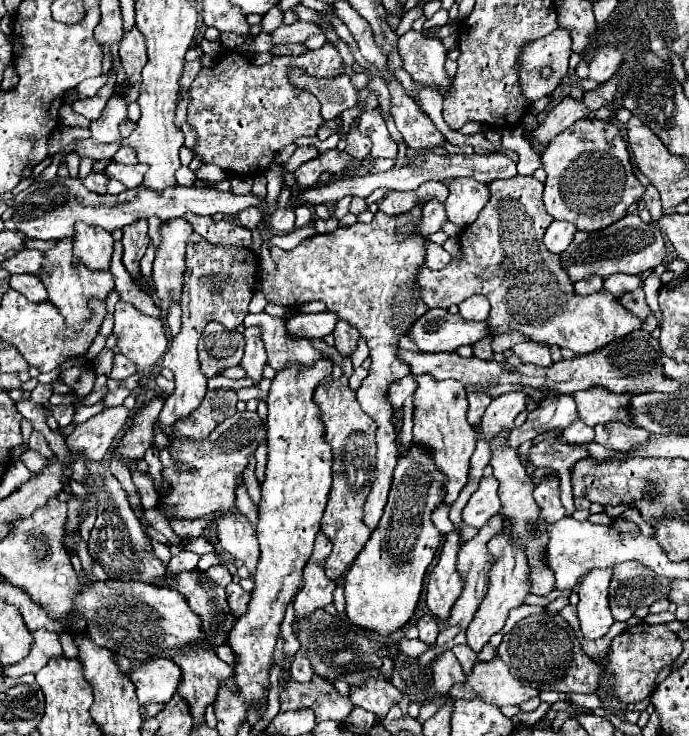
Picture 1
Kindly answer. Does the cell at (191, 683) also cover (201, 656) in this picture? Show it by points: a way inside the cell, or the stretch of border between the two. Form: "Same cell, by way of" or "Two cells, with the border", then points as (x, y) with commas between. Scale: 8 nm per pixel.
Same cell, by way of (191, 678)

